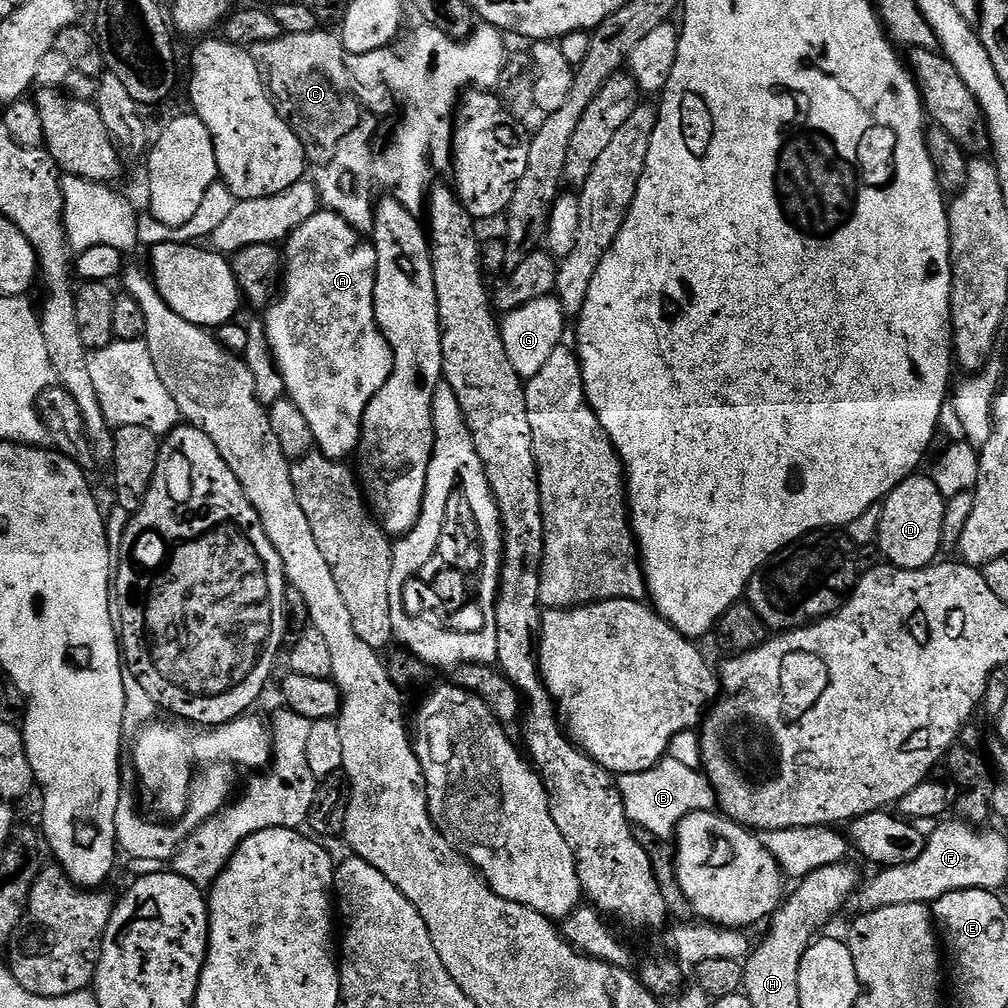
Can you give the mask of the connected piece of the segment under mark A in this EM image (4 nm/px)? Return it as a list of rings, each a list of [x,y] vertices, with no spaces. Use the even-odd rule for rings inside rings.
[[[321,210],[315,212],[310,218],[306,218],[306,222],[302,222],[302,226],[298,226],[298,230],[294,230],[288,235],[287,240],[282,244],[282,291],[277,295],[276,299],[268,305],[263,313],[264,329],[268,335],[270,342],[270,350],[274,354],[276,364],[280,367],[280,373],[284,379],[284,391],[287,399],[294,402],[294,406],[298,406],[298,410],[302,410],[306,422],[310,422],[310,430],[314,430],[314,438],[316,439],[315,447],[331,460],[341,462],[347,461],[348,455],[355,453],[360,447],[360,427],[364,421],[366,414],[366,406],[370,402],[370,398],[374,398],[374,394],[378,394],[378,390],[382,390],[382,386],[386,386],[386,382],[392,373],[392,351],[386,342],[386,338],[380,332],[380,327],[376,321],[374,314],[374,282],[376,281],[376,250],[371,243],[364,242],[360,244],[361,233],[352,227],[346,218],[340,214]]]

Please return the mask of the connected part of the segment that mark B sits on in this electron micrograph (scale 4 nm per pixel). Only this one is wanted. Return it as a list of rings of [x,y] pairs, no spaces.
[[[665,758],[653,768],[638,774],[619,777],[622,802],[629,820],[638,828],[658,834],[658,838],[671,841],[676,835],[676,826],[682,818],[695,812],[710,812],[717,807],[716,792],[703,771],[691,768],[680,760]]]

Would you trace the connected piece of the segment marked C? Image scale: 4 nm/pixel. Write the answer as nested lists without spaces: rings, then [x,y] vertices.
[[[335,31],[310,34],[281,34],[274,42],[251,45],[258,74],[285,122],[298,134],[304,159],[309,165],[331,162],[338,144],[360,125],[362,107],[353,95],[350,74],[344,61],[344,44]]]

